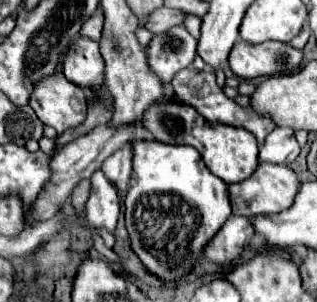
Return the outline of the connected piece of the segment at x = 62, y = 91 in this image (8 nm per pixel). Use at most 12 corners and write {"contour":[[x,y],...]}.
{"contour":[[56,72],[30,106],[58,134],[84,122],[86,90]]}

